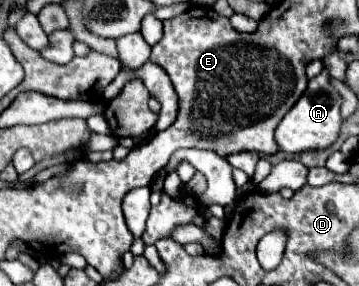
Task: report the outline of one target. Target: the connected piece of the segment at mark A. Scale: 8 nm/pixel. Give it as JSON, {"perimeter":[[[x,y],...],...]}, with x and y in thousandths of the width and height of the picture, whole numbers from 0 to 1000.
{"perimeter":[[[911,238],[877,273],[861,280],[861,301],[850,329],[833,343],[833,357],[794,399],[783,434],[766,455],[766,490],[777,517],[799,538],[838,538],[838,531],[866,531],[866,524],[911,524],[928,510],[928,497],[944,483],[950,455],[950,329],[922,301],[922,266]]]}

